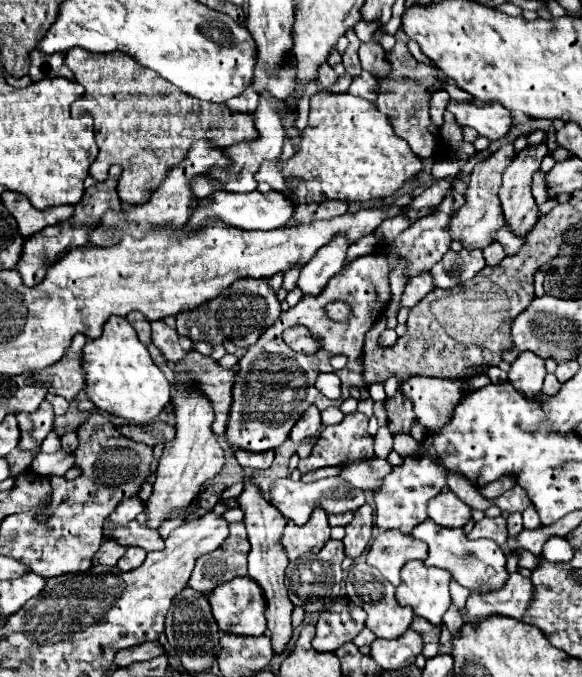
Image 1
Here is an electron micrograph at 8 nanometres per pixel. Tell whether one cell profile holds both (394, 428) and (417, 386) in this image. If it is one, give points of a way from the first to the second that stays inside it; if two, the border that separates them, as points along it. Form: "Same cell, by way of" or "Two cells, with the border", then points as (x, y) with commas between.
Two cells, with the border (399, 389), (401, 390), (401, 393), (404, 396), (407, 396), (407, 398), (411, 400), (413, 410), (417, 415), (418, 423)

